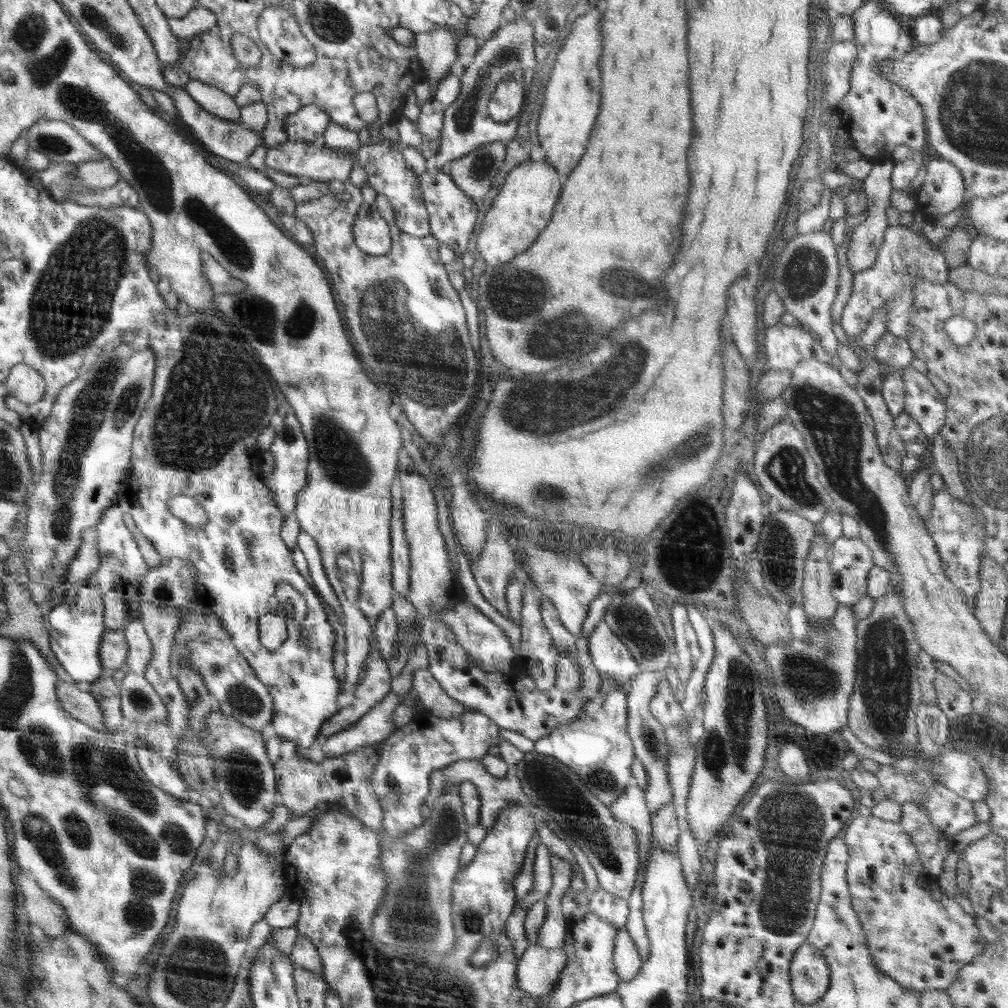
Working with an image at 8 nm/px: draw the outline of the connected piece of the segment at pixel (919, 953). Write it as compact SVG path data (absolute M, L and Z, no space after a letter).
M856 813L841 835L849 855L846 880L852 896L852 909L858 915L876 967L909 990L947 989L966 964L972 964L987 945L975 925L974 915L966 913L942 892L937 877L922 866L918 851L910 842L908 833L902 832L899 822Z

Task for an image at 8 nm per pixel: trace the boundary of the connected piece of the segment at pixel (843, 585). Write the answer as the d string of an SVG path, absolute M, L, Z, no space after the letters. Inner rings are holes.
M842 535L831 546L830 562L833 574L831 595L840 605L856 604L865 594L869 570L875 565L871 550L859 536L848 538Z

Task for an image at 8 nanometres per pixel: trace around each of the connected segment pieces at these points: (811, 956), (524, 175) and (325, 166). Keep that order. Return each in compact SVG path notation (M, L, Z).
M808 941L794 953L789 974L798 1005L817 1003L830 984L828 963L822 951Z
M529 158L510 170L485 214L480 232L473 237L477 241L476 250L481 252L481 261L488 267L495 267L526 251L551 219L562 190L563 178L549 161Z
M286 141L274 148L268 149L265 156L266 166L282 173L296 175L306 181L346 181L351 174L353 166L357 163L356 154L346 152L340 148L319 149L312 145L311 141Z

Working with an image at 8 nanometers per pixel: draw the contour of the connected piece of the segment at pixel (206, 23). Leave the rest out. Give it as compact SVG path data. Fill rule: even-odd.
M196 7L184 18L170 18L166 17L170 31L179 38L182 42L188 42L192 37L198 33L204 33L210 27L216 24L216 16L205 8Z

